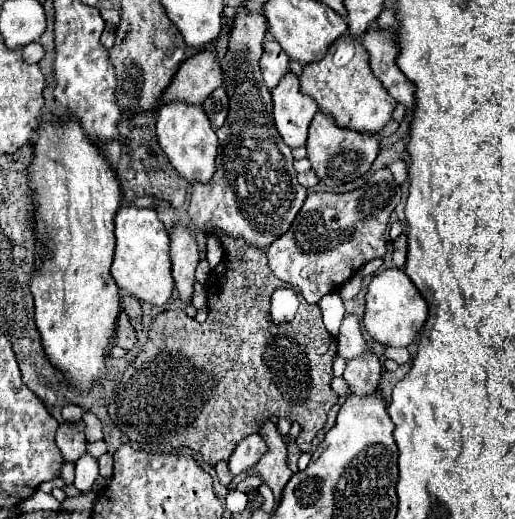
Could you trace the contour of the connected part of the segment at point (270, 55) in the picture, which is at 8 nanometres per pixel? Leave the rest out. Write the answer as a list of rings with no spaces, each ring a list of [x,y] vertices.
[[[267,40],[265,42],[265,52],[261,56],[261,72],[265,76],[265,84],[269,90],[277,86],[277,82],[291,72],[289,70],[289,56],[283,52],[277,40]]]

